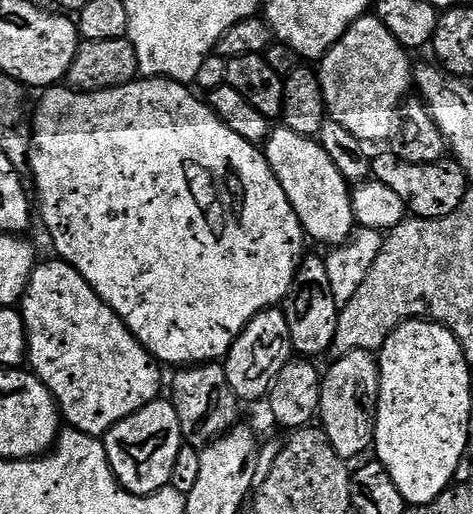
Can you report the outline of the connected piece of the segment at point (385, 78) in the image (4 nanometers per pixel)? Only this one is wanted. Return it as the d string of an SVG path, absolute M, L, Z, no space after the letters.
M377 16L359 17L319 61L319 80L328 120L339 123L339 127L345 127L355 139L363 143L388 142L393 120L397 117L397 108L406 100L408 93L405 92L411 89L409 57L410 54L397 42L395 35L391 35L391 31L379 23Z

